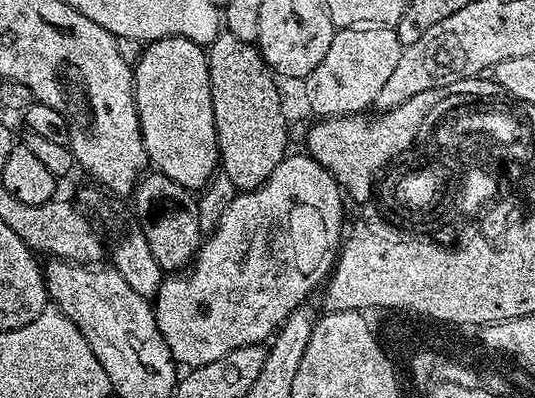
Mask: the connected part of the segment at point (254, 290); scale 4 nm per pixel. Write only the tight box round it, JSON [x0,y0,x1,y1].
[153,152,345,368]

